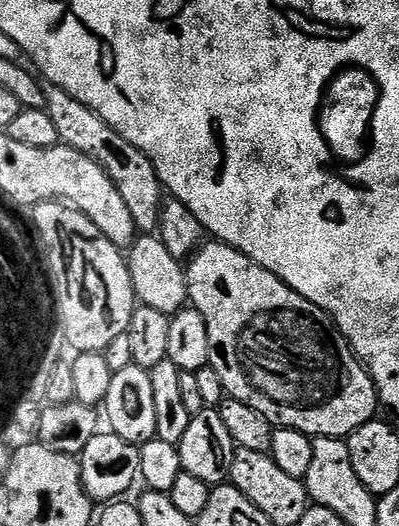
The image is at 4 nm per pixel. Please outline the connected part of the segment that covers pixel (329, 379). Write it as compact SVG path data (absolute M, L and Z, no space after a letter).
M204 242L203 246L191 256L185 270L187 272L187 297L190 306L199 311L201 317L205 317L205 329L209 329L209 357L211 358L209 365L216 371L224 392L230 398L257 409L257 413L264 415L276 428L288 427L312 437L346 439L354 431L361 429L361 425L370 423L372 419L376 418L378 411L375 410L380 410L381 404L379 392L375 390L375 383L366 367L359 362L358 355L351 348L351 342L339 332L330 315L326 315L317 305L313 305L305 297L301 297L301 293L297 293L289 285L282 283L277 276L269 273L269 269L257 265L249 257L245 257L245 253L233 249L228 243Z

